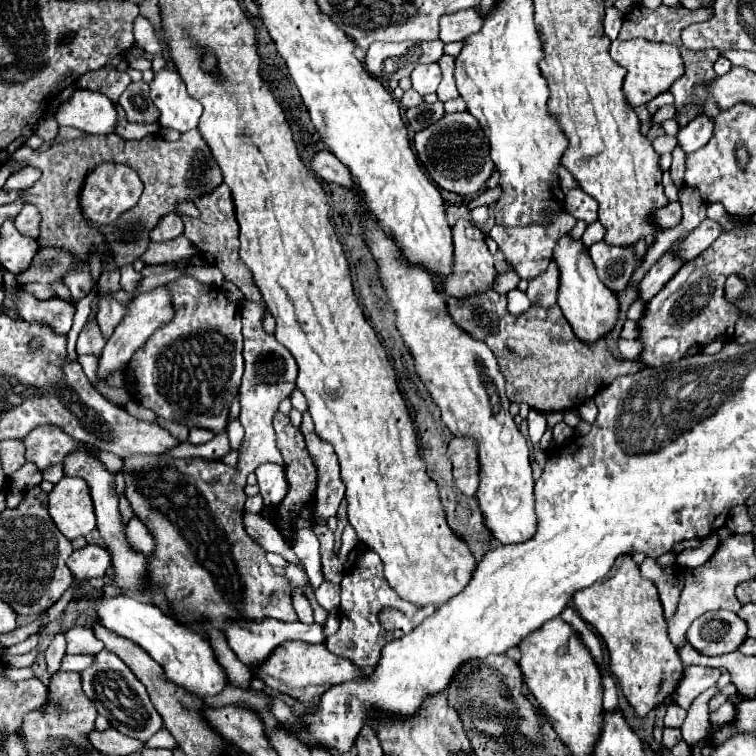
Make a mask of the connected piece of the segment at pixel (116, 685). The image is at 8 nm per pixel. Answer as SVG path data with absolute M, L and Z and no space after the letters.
M108 650L98 652L94 656L94 662L86 670L82 670L82 690L94 702L98 714L106 716L112 728L116 728L118 732L130 738L138 738L146 742L162 728L162 718L152 706L142 682L132 674L132 670L116 654Z

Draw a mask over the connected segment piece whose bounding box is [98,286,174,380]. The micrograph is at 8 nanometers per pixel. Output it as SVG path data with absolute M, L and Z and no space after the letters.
M158 286L152 292L140 294L134 298L134 302L128 306L128 312L124 316L124 320L120 322L120 326L116 328L116 332L110 336L110 340L106 342L102 354L100 354L100 362L98 362L98 378L106 380L106 376L112 370L118 370L122 366L126 366L132 358L132 354L154 334L154 330L158 330L160 326L164 326L170 318L174 316L172 306L170 306L170 298L168 298L168 290L166 286Z

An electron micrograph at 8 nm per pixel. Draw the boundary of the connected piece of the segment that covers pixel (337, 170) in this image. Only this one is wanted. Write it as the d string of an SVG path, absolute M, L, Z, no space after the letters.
M328 150L316 154L316 158L312 160L312 170L326 182L336 182L344 188L354 188L354 180L352 180L352 174L348 172L348 168L344 164L340 164L336 160L336 156L330 154Z

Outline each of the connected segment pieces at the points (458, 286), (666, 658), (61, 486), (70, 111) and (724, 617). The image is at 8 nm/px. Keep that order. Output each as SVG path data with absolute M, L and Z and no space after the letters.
M458 220L456 226L452 228L452 236L454 236L454 272L440 282L442 284L440 290L442 290L444 298L450 298L450 296L468 298L472 294L480 294L480 292L492 290L498 272L494 268L492 254L486 248L484 234L472 222Z
M622 554L616 558L616 566L612 566L608 578L600 578L600 582L594 582L588 590L576 592L574 604L578 614L604 638L610 652L610 670L636 714L646 716L658 704L664 704L676 688L684 666L668 638L656 586L644 580L632 556Z
M62 478L48 494L48 510L58 530L74 540L96 528L90 490L82 478Z
M76 90L70 100L60 104L56 122L90 134L110 134L118 126L118 112L104 94Z
M718 610L718 612L708 612L700 618L696 618L696 622L692 622L692 626L688 628L686 640L692 642L692 648L698 650L700 654L706 656L720 656L720 654L728 654L738 650L740 642L746 640L746 622L738 618L738 614L730 612L730 610Z

